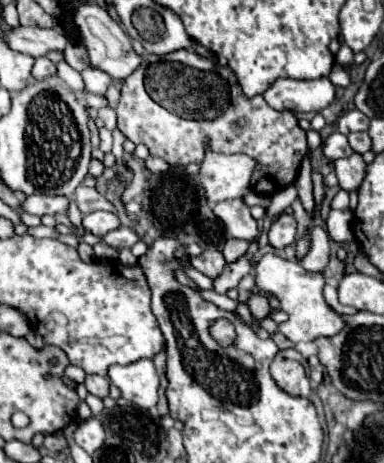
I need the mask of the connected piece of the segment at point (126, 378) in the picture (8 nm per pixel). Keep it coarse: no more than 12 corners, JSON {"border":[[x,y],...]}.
{"border":[[151,359],[111,365],[109,379],[141,409],[157,405]]}

